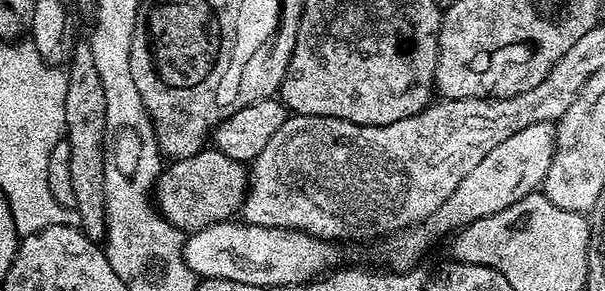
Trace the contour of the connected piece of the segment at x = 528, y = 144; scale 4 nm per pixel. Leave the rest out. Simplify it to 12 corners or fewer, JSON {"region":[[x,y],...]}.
{"region":[[537,122],[489,150],[433,223],[386,241],[388,265],[416,267],[454,233],[536,191],[555,129]]}

